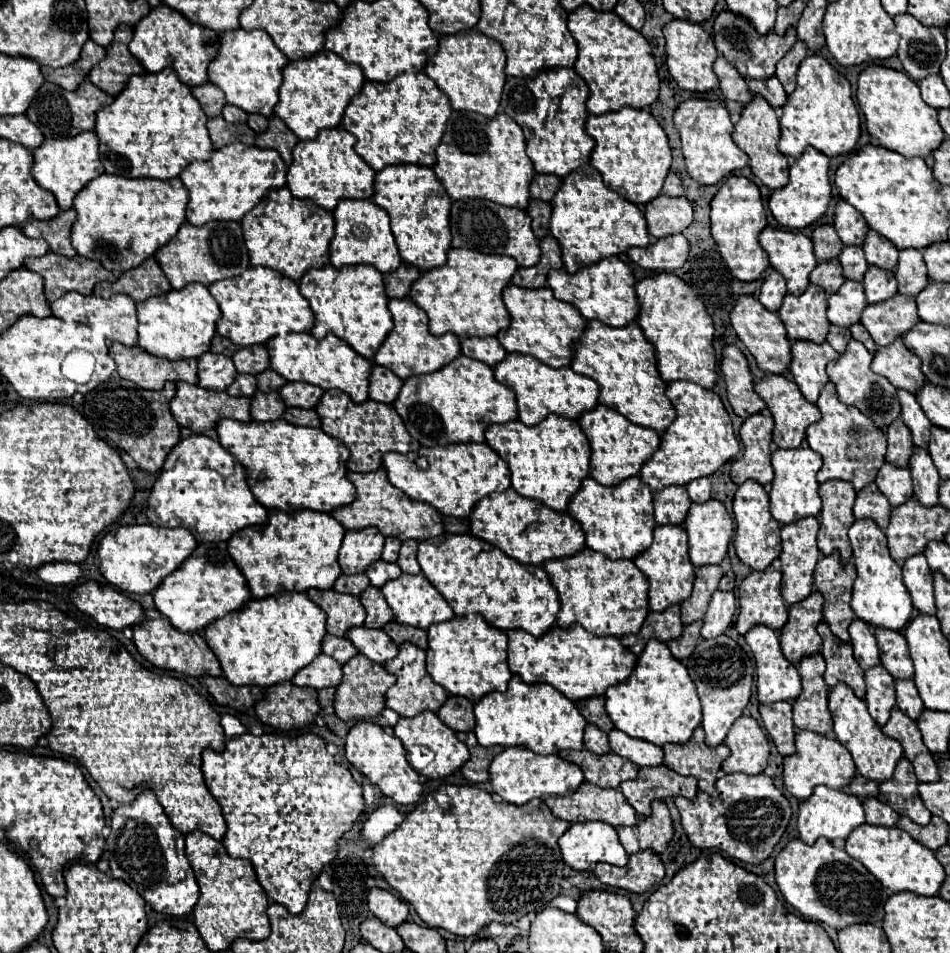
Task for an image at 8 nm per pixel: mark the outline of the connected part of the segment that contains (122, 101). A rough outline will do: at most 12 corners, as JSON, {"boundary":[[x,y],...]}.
{"boundary":[[171,67],[97,111],[105,173],[173,179],[213,151]]}

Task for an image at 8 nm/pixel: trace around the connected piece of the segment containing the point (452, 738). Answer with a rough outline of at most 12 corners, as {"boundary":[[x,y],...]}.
{"boundary":[[433,711],[399,717],[393,727],[405,749],[425,745],[435,761],[429,779],[451,775],[469,749]]}

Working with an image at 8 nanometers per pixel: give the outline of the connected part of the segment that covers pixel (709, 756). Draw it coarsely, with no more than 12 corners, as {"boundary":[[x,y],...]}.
{"boundary":[[695,729],[681,745],[663,745],[663,765],[699,779],[715,793],[715,773],[729,757],[727,745],[707,747]]}

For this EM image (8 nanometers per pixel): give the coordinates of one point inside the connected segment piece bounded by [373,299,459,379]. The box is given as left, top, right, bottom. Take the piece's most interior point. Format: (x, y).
(409, 349)

